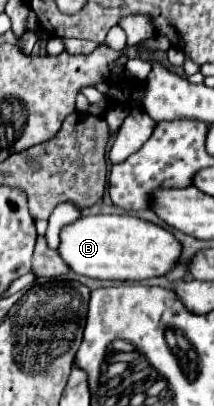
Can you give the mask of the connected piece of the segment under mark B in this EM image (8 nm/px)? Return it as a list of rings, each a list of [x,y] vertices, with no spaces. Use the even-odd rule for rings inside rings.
[[[100,214],[82,216],[68,224],[60,234],[58,252],[76,274],[98,280],[140,282],[164,276],[176,268],[182,256],[182,242],[176,240],[170,230],[142,218],[128,214]]]

